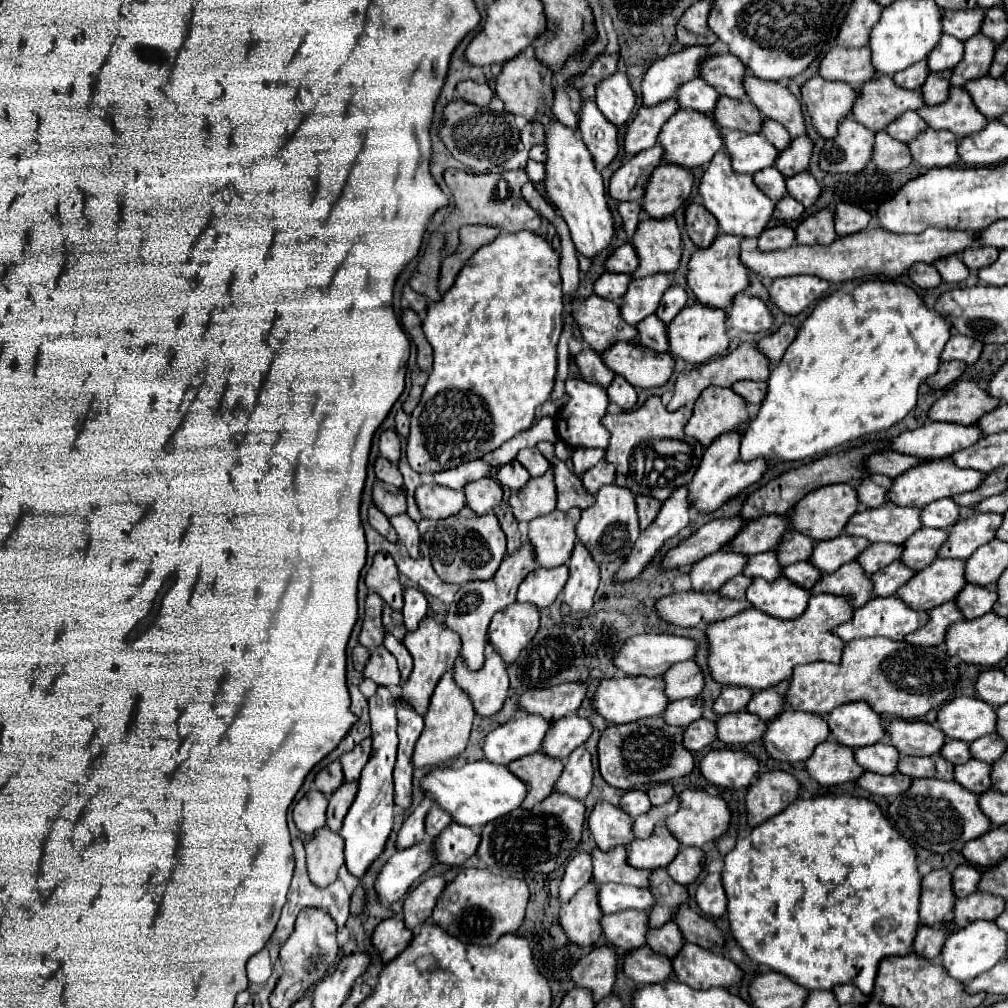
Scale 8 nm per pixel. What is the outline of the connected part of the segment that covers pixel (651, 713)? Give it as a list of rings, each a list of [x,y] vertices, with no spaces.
[[[613,677],[613,679],[603,679],[599,683],[591,707],[605,721],[613,725],[623,725],[645,717],[655,717],[665,709],[667,703],[669,701],[663,695],[663,681],[657,677]]]

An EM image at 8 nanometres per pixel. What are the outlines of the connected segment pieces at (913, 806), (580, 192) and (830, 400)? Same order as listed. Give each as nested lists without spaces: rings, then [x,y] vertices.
[[[915,779],[905,793],[889,801],[887,817],[915,851],[933,851],[933,855],[943,855],[943,859],[953,859],[955,865],[961,865],[965,863],[961,847],[991,829],[991,821],[981,813],[977,801],[979,797],[975,793],[955,781]]]
[[[549,113],[549,123],[545,129],[545,195],[549,203],[561,213],[565,219],[575,249],[581,255],[593,257],[601,249],[605,249],[613,239],[613,215],[607,207],[605,187],[601,173],[595,169],[595,163],[581,139],[577,139],[575,131],[563,125],[553,113]]]
[[[871,279],[823,297],[801,323],[797,339],[773,369],[767,397],[743,433],[741,459],[773,459],[779,455],[783,461],[801,461],[869,433],[891,429],[915,407],[919,385],[937,373],[941,351],[951,337],[951,329],[951,323],[939,311],[927,307],[919,293],[899,281]]]

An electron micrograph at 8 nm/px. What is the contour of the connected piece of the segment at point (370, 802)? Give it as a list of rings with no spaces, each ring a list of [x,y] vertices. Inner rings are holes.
[[[379,687],[373,697],[369,697],[369,715],[371,715],[371,739],[373,739],[373,751],[369,757],[369,763],[363,767],[363,773],[359,777],[359,791],[355,797],[355,803],[351,805],[343,827],[341,837],[345,839],[345,865],[349,873],[361,877],[371,861],[377,859],[377,855],[383,851],[385,841],[393,829],[393,765],[397,755],[397,715],[395,715],[395,699],[387,687]]]

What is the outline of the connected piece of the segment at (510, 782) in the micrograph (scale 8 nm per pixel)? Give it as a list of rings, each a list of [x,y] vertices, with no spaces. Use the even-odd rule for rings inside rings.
[[[469,761],[463,767],[435,767],[421,779],[423,795],[431,797],[441,809],[453,815],[453,821],[471,829],[481,829],[489,821],[517,809],[525,799],[527,787],[505,765],[487,761]]]

